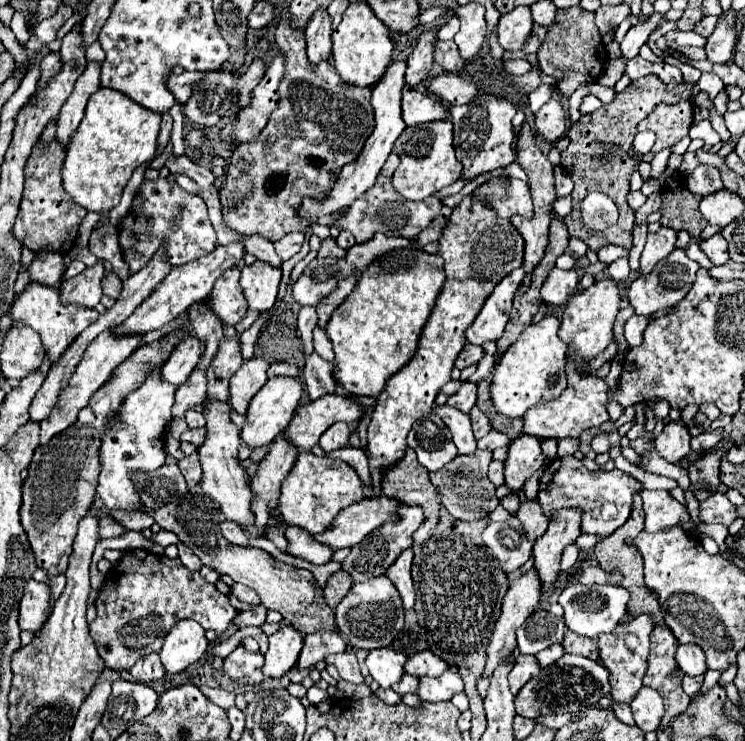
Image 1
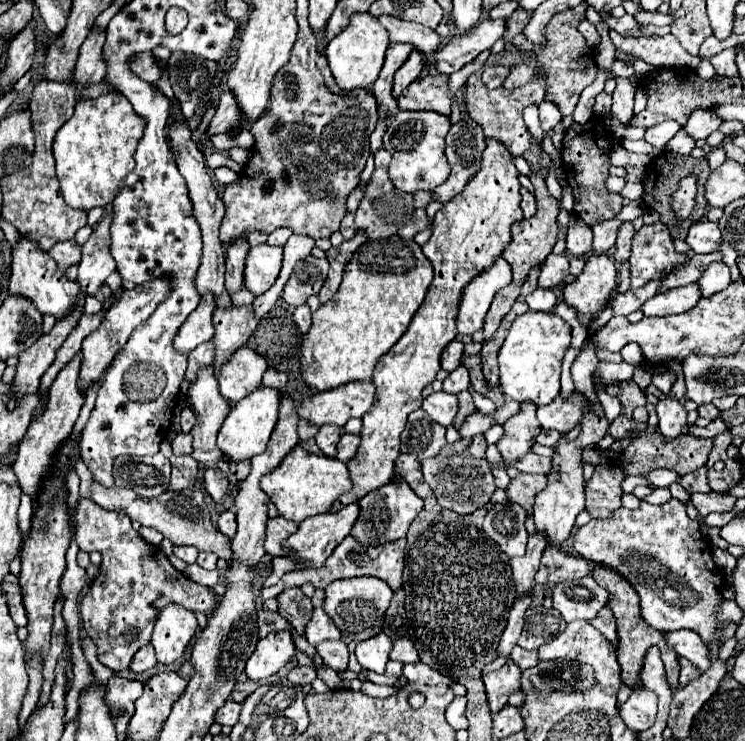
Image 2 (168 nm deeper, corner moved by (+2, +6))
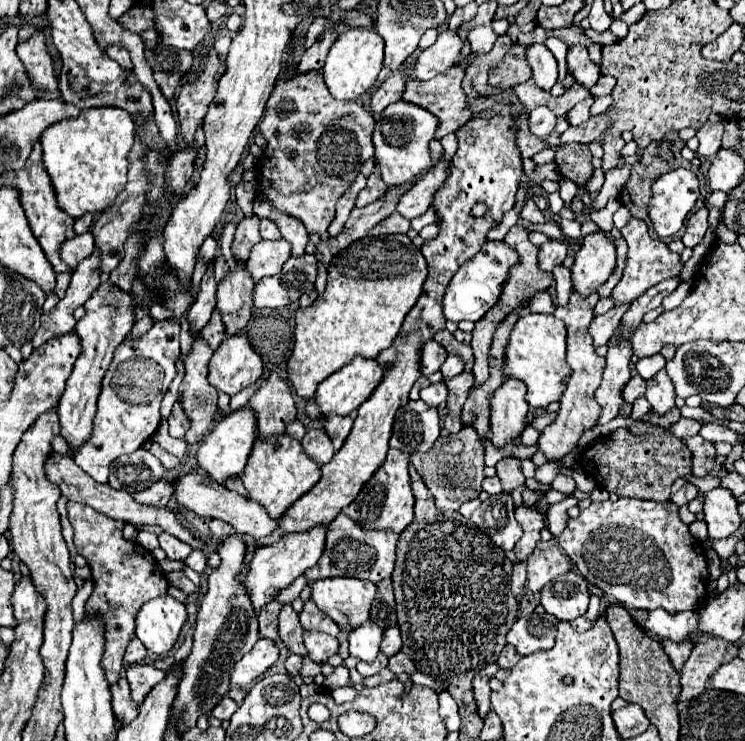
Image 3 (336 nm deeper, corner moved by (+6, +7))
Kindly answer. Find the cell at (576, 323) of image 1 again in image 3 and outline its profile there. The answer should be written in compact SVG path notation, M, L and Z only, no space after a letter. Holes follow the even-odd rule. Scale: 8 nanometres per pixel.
M601 230L583 238L575 264L571 268L573 288L581 296L589 296L597 290L615 268L615 244Z

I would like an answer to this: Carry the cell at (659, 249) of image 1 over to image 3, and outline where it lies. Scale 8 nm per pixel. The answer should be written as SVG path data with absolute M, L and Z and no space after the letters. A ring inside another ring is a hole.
M629 220L623 228L621 228L621 236L625 238L627 246L629 246L629 252L627 252L627 266L625 266L625 272L623 272L623 278L619 280L619 284L613 288L611 292L611 298L613 298L613 304L619 306L619 304L631 304L633 300L637 300L645 290L649 290L651 286L659 284L661 280L665 278L675 278L679 276L683 264L679 260L679 254L671 252L667 248L667 244L663 240L655 240L649 236L649 228L643 220Z

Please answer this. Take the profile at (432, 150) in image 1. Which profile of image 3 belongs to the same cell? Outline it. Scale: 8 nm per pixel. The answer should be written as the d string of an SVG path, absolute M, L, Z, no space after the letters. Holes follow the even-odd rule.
M399 100L395 104L389 104L375 120L375 166L381 170L381 178L387 186L401 186L405 182L411 182L419 172L425 172L431 168L431 156L429 156L429 142L435 134L435 128L439 120L431 116L431 112L409 104L405 100Z

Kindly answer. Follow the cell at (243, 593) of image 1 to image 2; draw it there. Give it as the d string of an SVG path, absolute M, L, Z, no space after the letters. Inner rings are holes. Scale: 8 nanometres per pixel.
M351 535L345 537L337 549L331 553L331 557L325 561L323 567L319 569L301 569L301 571L293 571L293 573L287 573L283 575L283 579L273 585L273 587L263 587L261 589L261 597L263 601L267 599L273 599L277 597L283 589L287 587L301 587L303 583L313 583L315 587L319 589L325 589L329 583L337 581L337 579L347 579L347 577L359 577L359 575L371 575L371 577L379 577L383 579L393 591L399 591L403 587L403 581L401 581L401 573L403 573L403 553L405 553L405 539L399 539L399 541L393 541L393 543L387 543L387 545L379 545L379 547L369 547L369 545L361 545L357 543Z

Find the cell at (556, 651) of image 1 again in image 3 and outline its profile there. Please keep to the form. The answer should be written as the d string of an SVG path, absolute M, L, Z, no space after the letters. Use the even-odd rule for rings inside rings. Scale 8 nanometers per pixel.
M507 644L505 648L503 648L503 652L501 652L501 656L497 658L497 664L499 664L499 668L513 668L517 662L521 660L521 656L515 652L515 648L511 648L511 644Z

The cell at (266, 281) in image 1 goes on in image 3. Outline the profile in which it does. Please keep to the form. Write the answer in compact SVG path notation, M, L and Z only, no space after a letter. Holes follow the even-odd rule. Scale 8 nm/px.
M281 238L281 240L261 240L251 248L251 256L245 262L247 270L251 272L253 280L261 280L265 276L273 276L281 272L283 264L291 256L291 244Z

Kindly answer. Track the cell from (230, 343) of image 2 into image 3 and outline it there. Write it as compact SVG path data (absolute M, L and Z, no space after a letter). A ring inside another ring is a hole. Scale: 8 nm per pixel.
M237 262L237 270L227 272L227 276L219 282L217 310L227 326L227 336L237 334L251 318L253 286L255 282L251 280L251 274L245 270L243 262Z

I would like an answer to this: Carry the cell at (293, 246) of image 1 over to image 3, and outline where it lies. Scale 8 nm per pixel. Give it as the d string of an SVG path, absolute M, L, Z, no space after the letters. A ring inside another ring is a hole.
M263 218L261 220L261 236L267 238L267 240L279 240L281 238L281 232L279 232L279 228L271 220Z

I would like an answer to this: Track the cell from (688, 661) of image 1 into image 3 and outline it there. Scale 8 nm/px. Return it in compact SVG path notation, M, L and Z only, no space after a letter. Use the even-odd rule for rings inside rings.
M657 608L649 612L645 628L659 634L661 638L671 638L673 642L681 642L695 630L695 624L697 624L695 616L697 616L695 612L669 614L663 608Z

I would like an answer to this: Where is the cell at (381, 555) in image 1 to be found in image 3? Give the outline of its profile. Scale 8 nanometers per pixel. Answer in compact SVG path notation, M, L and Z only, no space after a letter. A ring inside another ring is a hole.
M389 450L385 462L379 466L375 476L367 480L359 496L347 508L343 508L343 512L363 528L375 528L375 530L391 528L393 532L399 534L413 520L413 504L415 500L409 486L409 454L399 450Z

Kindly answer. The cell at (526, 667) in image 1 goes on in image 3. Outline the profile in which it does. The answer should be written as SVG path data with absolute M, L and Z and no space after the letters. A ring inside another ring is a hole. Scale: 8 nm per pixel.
M475 676L473 678L473 694L475 694L475 702L477 702L477 714L481 718L485 718L489 712L489 696L491 696L489 678Z

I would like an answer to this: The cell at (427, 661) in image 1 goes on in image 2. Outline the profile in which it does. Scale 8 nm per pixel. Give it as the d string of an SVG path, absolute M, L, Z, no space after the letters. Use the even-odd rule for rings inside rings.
M397 639L393 643L393 651L389 657L401 663L419 663L419 653L409 639Z

